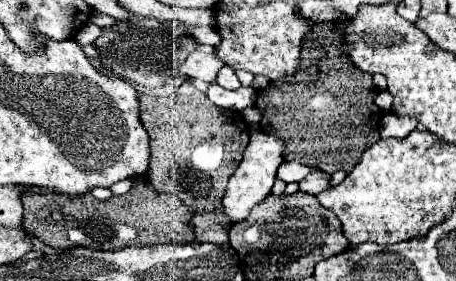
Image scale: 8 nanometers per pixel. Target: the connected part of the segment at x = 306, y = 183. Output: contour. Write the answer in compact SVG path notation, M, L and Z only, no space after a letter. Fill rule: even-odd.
M324 172L310 174L300 182L300 190L306 194L314 194L314 196L328 190L328 188L330 188L330 174L324 174Z

